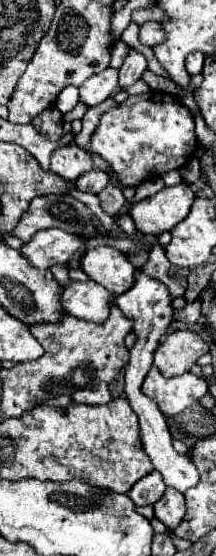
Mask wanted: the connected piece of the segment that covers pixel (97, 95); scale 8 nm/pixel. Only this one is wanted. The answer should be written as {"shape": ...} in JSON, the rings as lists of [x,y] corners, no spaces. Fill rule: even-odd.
{"shape":[[[106,68],[86,80],[86,84],[80,86],[80,100],[86,102],[88,106],[96,106],[110,98],[110,94],[116,92],[116,80],[118,80],[118,70],[116,68]]]}

